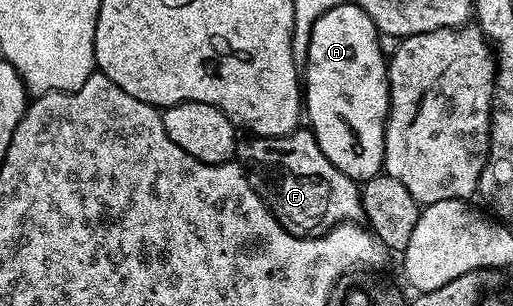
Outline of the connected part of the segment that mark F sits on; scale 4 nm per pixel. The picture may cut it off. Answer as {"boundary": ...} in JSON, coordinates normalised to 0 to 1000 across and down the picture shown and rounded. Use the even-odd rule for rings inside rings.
{"boundary":[[[583,418],[544,451],[481,448],[481,464],[466,461],[460,477],[460,526],[480,559],[480,582],[491,614],[519,657],[519,673],[538,706],[538,719],[561,758],[587,778],[608,778],[635,765],[649,739],[669,725],[696,729],[706,712],[706,624],[700,598],[688,582],[671,575],[632,497],[624,497],[624,471],[610,425]]]}

